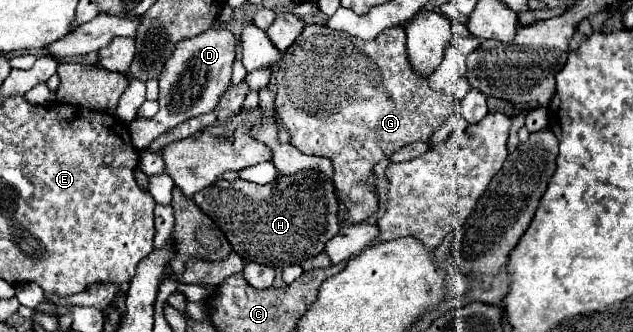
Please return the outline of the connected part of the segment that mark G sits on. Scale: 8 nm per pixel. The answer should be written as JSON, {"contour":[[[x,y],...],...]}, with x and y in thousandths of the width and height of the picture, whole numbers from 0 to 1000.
{"contour":[[[480,78],[477,102],[439,187],[436,259],[436,337],[461,410],[461,440],[477,464],[512,470],[524,488],[534,602],[543,614],[547,663],[556,675],[581,663],[597,633],[594,590],[575,560],[588,506],[641,434],[679,422],[705,355],[727,325],[714,283],[682,271],[676,235],[654,223],[641,175],[641,96],[635,78],[610,84],[581,127],[515,78]]]}

